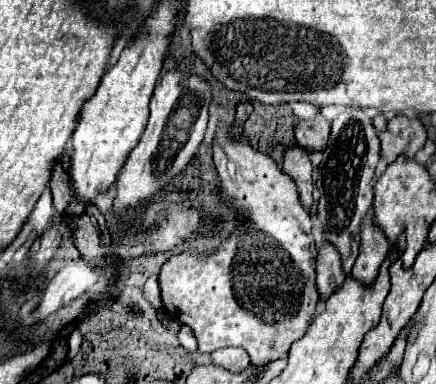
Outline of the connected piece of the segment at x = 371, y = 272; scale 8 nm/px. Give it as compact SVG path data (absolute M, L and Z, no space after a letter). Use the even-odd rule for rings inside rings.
M369 213L361 223L361 249L359 249L359 257L353 265L351 277L359 279L365 287L371 287L379 273L379 267L383 265L389 251L391 251L389 241L377 229L377 225L373 223L373 217Z

